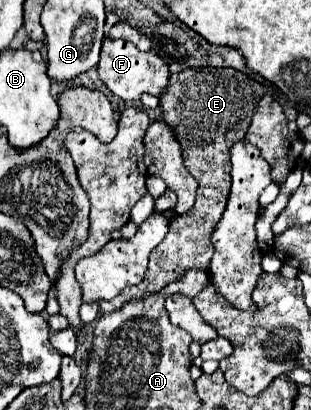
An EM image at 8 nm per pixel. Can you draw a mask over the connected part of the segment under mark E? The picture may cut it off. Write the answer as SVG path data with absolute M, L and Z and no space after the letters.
M187 68L171 80L167 90L161 94L163 120L173 126L175 136L183 148L185 166L199 184L197 200L189 212L171 220L169 234L151 252L145 280L137 286L123 290L121 296L109 302L101 300L101 312L119 310L131 300L139 300L143 296L159 292L189 268L209 270L209 262L213 256L211 234L225 210L231 186L229 148L245 136L249 122L255 114L255 104L265 94L273 94L273 88L255 82L247 74L241 74L233 68Z

